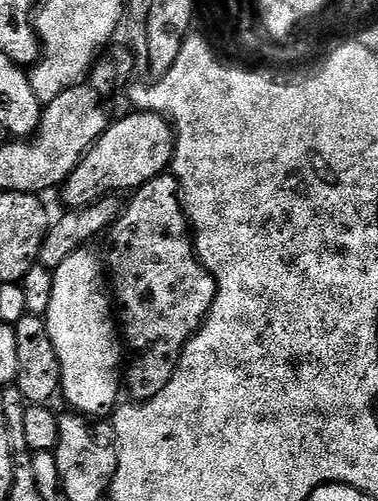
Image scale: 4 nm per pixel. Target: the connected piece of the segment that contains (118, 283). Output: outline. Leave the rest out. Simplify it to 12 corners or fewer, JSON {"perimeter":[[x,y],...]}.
{"perimeter":[[172,173],[107,231],[123,382],[167,388],[217,285]]}

